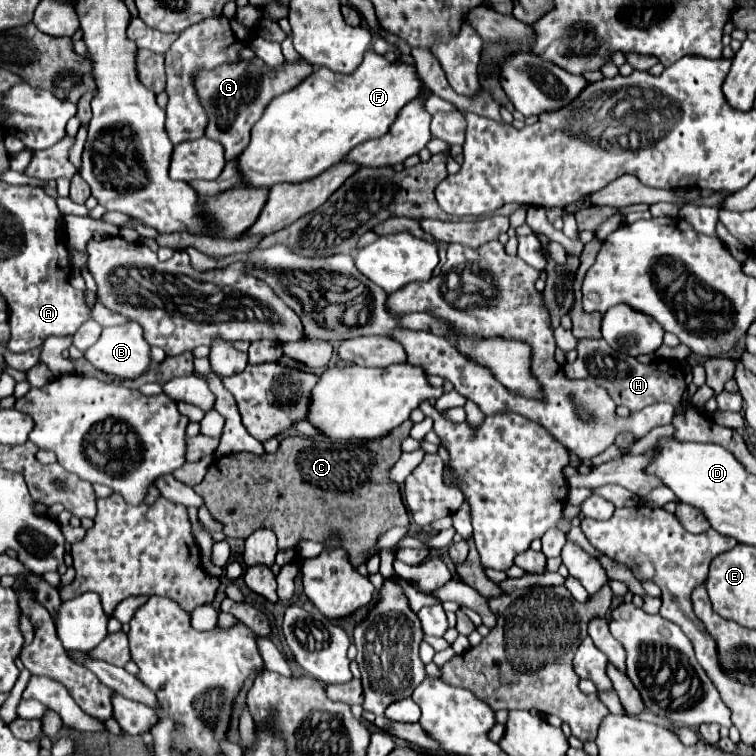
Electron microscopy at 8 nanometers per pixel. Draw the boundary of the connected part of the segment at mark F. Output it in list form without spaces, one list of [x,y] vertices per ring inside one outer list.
[[[368,50],[354,74],[340,74],[316,68],[294,90],[274,98],[264,116],[254,124],[246,150],[236,158],[240,184],[270,188],[274,184],[306,182],[344,160],[358,144],[380,138],[388,132],[398,110],[418,96],[422,82],[416,68],[402,62],[388,62]]]

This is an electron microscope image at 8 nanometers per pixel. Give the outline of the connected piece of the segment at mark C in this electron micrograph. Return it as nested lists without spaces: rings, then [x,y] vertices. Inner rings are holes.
[[[412,420],[402,422],[388,436],[378,440],[362,442],[332,442],[332,440],[310,440],[304,436],[284,436],[276,454],[256,456],[252,452],[238,452],[222,456],[212,462],[206,478],[194,486],[194,490],[208,504],[210,514],[224,524],[228,538],[246,540],[254,530],[268,528],[278,536],[280,550],[296,548],[298,540],[308,538],[314,542],[340,544],[348,550],[350,562],[360,566],[366,562],[370,550],[378,544],[380,536],[392,526],[408,526],[408,514],[402,504],[400,486],[390,480],[390,470],[402,454],[402,440],[410,436]],[[338,532],[340,540],[330,540],[330,534]]]

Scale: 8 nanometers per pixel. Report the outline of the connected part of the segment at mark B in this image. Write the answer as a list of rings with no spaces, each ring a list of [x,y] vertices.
[[[126,322],[122,326],[104,328],[100,340],[94,346],[90,346],[90,350],[86,350],[84,356],[98,370],[102,370],[106,374],[120,376],[120,378],[128,378],[128,380],[142,376],[144,372],[148,372],[154,366],[152,356],[150,356],[150,344],[144,340],[144,332],[136,322]]]

